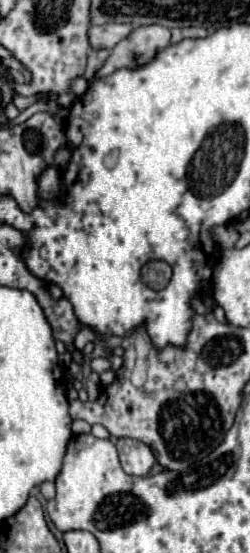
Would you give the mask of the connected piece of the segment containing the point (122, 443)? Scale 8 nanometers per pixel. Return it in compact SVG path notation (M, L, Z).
M121 437L117 441L117 449L119 449L119 461L121 461L125 473L129 473L129 475L147 475L151 471L151 467L155 465L155 455L149 449L149 445L141 443L137 439Z

